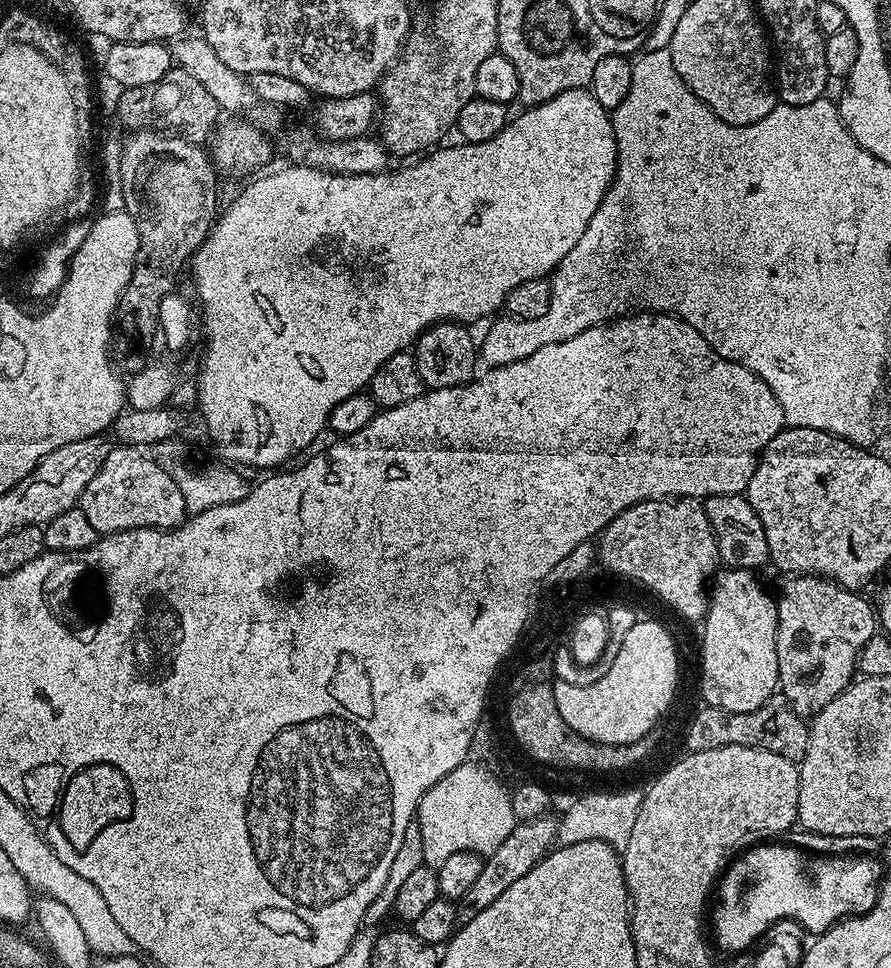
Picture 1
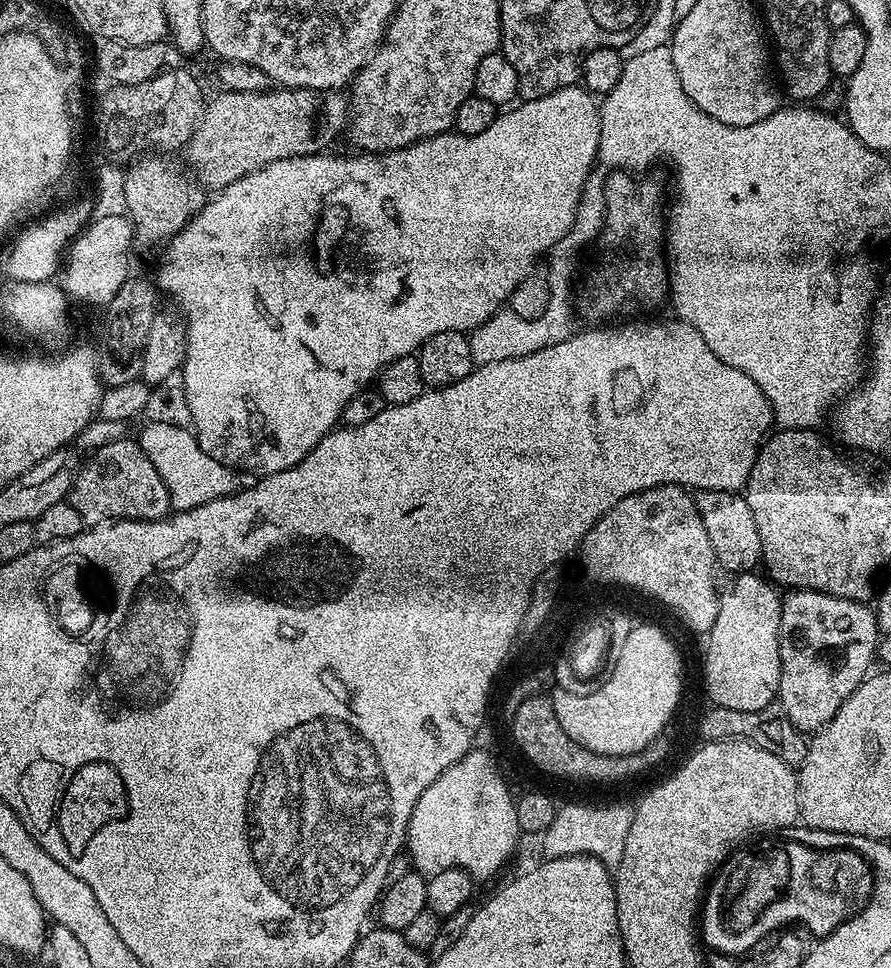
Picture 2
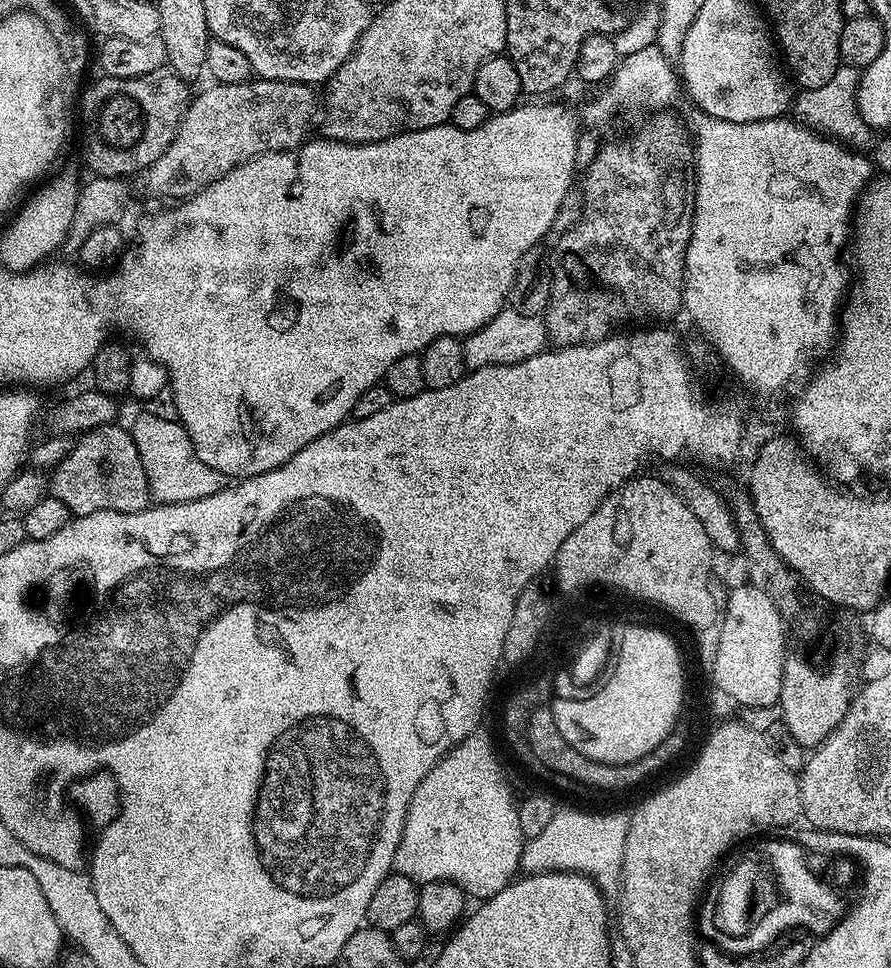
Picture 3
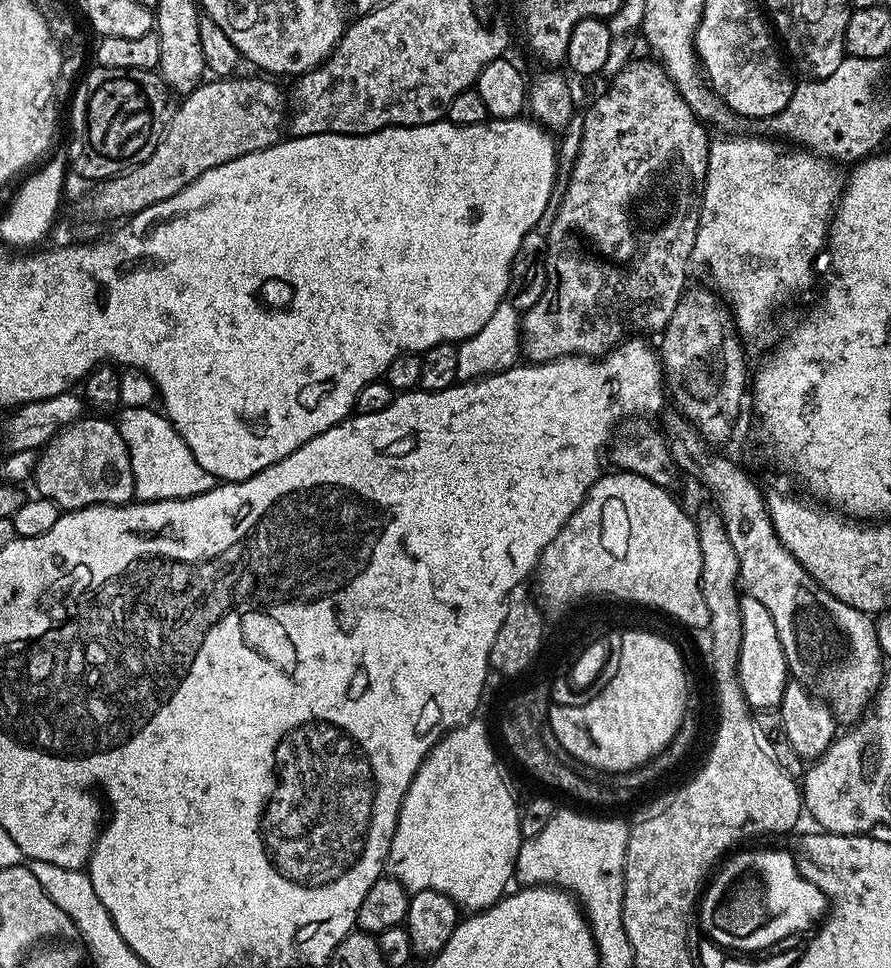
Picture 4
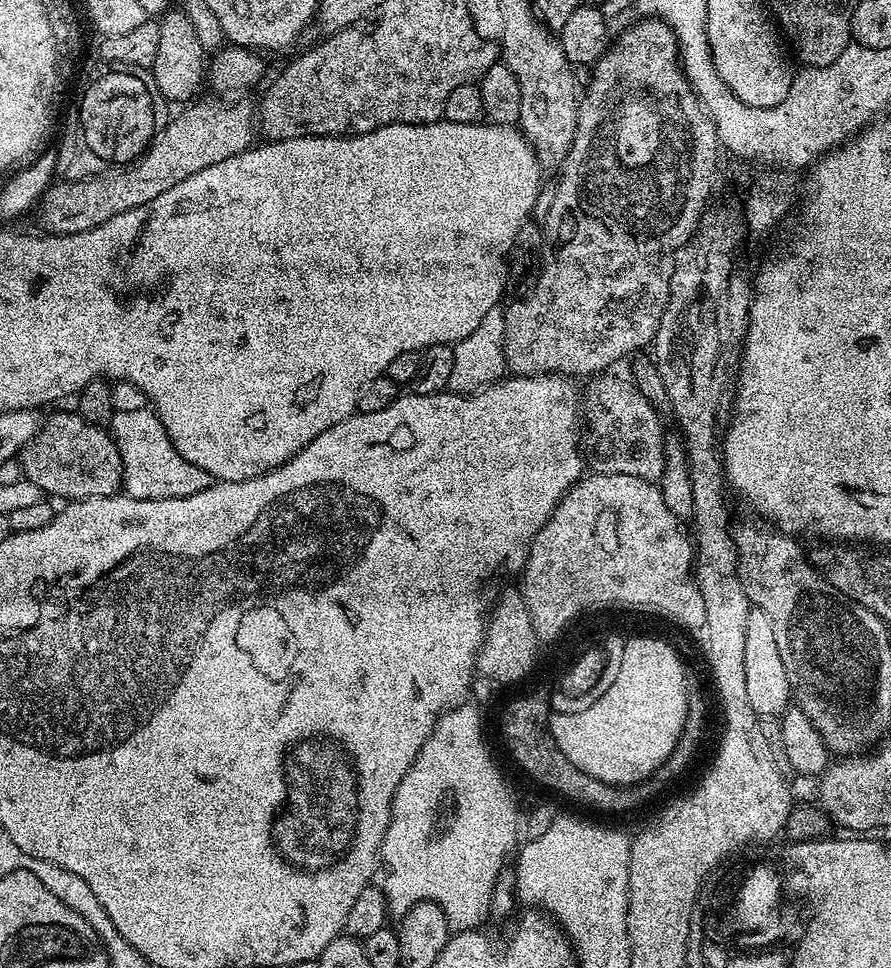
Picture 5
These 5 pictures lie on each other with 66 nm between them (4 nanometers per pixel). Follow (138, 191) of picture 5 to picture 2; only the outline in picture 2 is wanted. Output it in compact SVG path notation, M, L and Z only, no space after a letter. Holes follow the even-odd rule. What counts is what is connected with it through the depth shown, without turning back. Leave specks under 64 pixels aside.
M273 87L267 92L217 91L217 96L207 101L206 111L200 118L192 141L193 177L205 189L219 190L238 182L246 174L264 168L270 162L295 156L315 156L323 153L339 136L345 135L350 119L350 100L343 91L327 88Z

